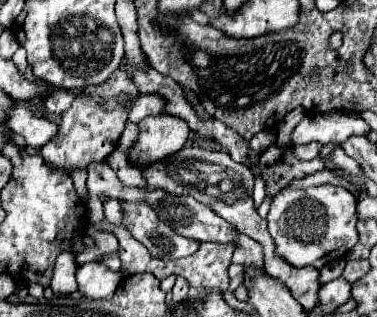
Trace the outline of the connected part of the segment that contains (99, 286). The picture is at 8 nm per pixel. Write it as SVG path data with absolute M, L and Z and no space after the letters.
M78 267L76 271L78 293L86 299L110 299L122 281L120 271L110 271L108 267Z

